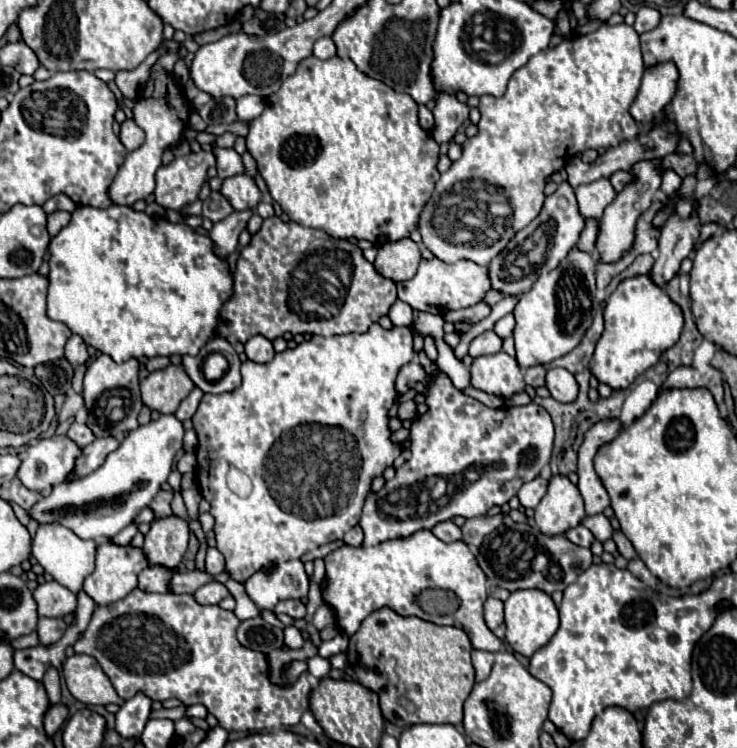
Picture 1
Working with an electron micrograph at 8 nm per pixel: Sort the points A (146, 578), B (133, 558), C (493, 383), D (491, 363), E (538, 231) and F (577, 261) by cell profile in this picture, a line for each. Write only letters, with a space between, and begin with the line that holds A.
A
B
C D
E
F

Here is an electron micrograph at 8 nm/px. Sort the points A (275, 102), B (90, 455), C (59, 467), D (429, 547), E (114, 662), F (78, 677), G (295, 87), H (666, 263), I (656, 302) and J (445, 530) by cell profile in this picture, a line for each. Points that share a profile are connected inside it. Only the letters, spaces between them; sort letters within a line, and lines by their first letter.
A G
B
C
D
E
F
H
I
J

